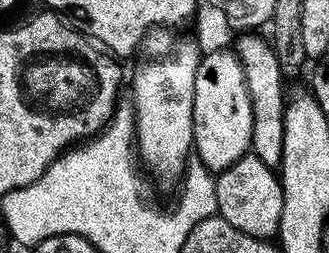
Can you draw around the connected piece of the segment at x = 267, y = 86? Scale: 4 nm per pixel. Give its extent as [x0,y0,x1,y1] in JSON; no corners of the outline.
[234,34,286,169]

